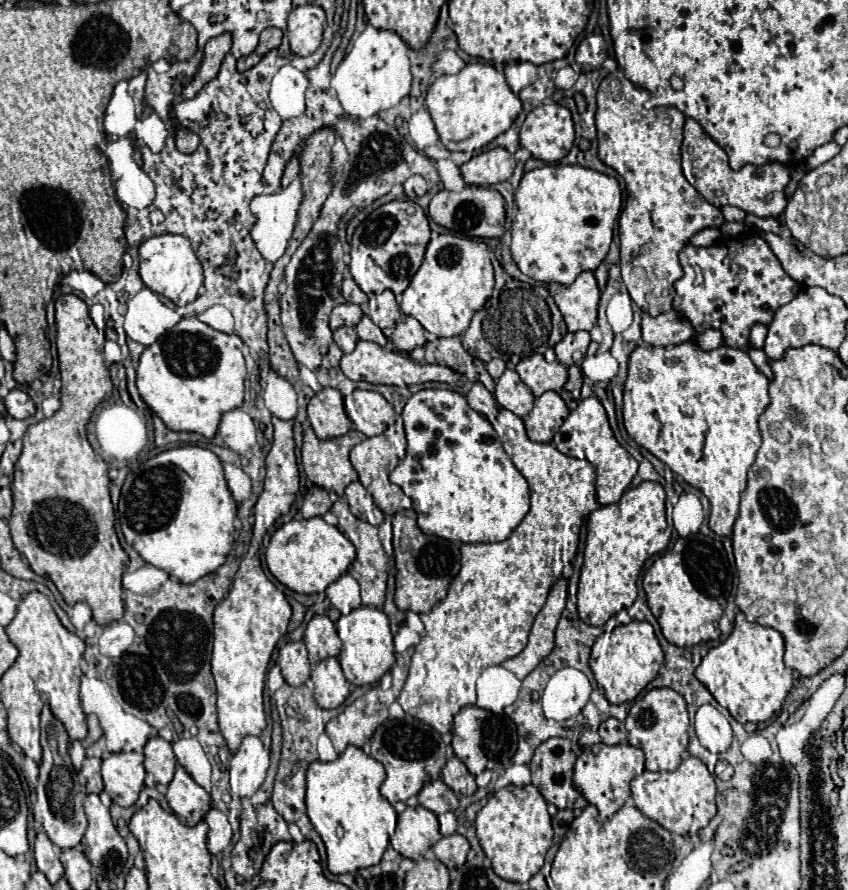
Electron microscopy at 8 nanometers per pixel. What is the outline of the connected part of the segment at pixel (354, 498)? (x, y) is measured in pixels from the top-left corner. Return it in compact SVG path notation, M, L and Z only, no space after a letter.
M354 481L354 483L350 483L346 487L346 499L348 499L350 511L358 519L364 519L374 527L378 527L378 525L382 525L386 521L386 515L378 509L378 505L374 503L372 495L358 481Z

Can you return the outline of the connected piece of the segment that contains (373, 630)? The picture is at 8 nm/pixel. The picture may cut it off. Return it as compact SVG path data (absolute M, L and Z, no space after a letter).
M358 607L348 615L342 615L336 623L338 635L342 639L342 653L338 661L346 679L354 685L372 685L378 683L380 677L392 669L396 653L392 643L392 633L388 625L388 617L376 607Z

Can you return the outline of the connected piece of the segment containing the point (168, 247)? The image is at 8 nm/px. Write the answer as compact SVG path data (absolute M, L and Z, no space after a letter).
M172 233L150 237L140 245L140 277L148 289L168 297L178 307L184 307L186 303L194 301L204 281L202 265L196 253L192 251L190 241L184 235L172 235Z

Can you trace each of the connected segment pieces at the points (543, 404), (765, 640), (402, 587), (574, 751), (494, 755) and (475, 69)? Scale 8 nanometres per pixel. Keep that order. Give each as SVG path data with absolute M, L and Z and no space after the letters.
M546 391L544 395L536 397L534 407L528 413L528 421L524 419L526 433L536 443L550 443L566 417L568 407L562 397L554 391Z
M738 613L730 637L708 651L696 669L696 679L722 707L730 711L736 721L762 723L782 709L784 699L794 683L794 671L784 665L782 655L784 639L776 629L750 623L746 621L744 613Z
M414 509L398 511L392 517L394 559L396 559L396 607L400 611L428 613L448 593L448 585L460 571L460 547L452 541L420 531Z
M562 737L548 739L534 751L534 757L530 763L532 785L536 785L536 789L540 789L546 803L556 805L558 809L574 811L574 809L584 809L588 805L586 799L572 785L572 767L578 757L578 751L580 751L580 747L576 743L572 743L570 739L562 739Z
M464 707L454 717L452 749L472 775L480 775L484 769L494 769L498 765L508 767L518 751L516 725L506 715L496 715L480 707Z
M468 63L460 73L456 75L440 75L428 89L426 95L426 107L432 115L432 121L436 125L436 131L440 135L440 141L450 151L478 151L486 147L490 141L494 141L498 135L510 129L516 115L522 111L522 101L518 95L512 93L512 89L506 83L504 73L496 71L490 63Z

